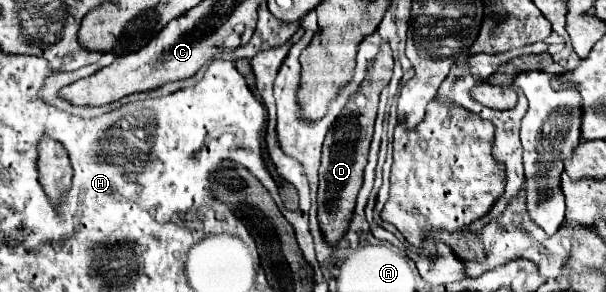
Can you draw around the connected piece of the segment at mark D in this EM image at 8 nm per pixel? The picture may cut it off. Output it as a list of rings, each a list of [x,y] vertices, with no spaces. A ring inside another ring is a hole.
[[[383,44],[383,54],[379,56],[381,62],[379,62],[379,58],[375,60],[375,64],[369,70],[369,76],[363,80],[359,92],[353,96],[349,106],[343,110],[343,114],[333,124],[335,142],[331,144],[331,132],[329,132],[329,136],[325,138],[325,144],[323,144],[323,160],[321,160],[321,168],[319,168],[317,218],[319,218],[321,234],[327,238],[325,242],[329,242],[329,244],[337,244],[343,238],[343,234],[347,232],[353,210],[355,210],[355,198],[357,198],[361,182],[363,182],[363,170],[365,170],[365,162],[367,162],[367,154],[369,154],[369,142],[373,136],[379,94],[389,84],[391,74],[393,74],[393,56],[391,56],[389,44]],[[383,54],[385,54],[385,68],[379,68],[379,66],[383,66]]]

